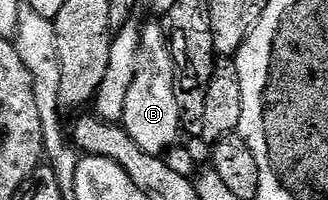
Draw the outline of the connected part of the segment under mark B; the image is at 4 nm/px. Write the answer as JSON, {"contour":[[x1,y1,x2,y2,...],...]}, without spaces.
{"contour":[[156,22,145,25,140,32,140,63,134,76,134,84,130,84,130,92,126,95,126,108,122,123,124,131,142,148,157,156,177,145,181,137,182,127,178,112,178,96,176,95,176,69,172,59,172,48,168,44,165,27]]}

